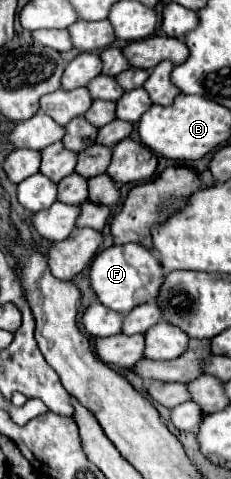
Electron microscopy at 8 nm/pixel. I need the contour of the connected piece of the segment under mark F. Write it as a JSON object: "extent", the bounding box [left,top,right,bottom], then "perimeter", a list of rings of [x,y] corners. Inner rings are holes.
{"extent":[91,244,165,314],"perimeter":[[[141,244],[111,246],[95,256],[91,262],[91,288],[99,302],[115,312],[129,314],[133,306],[153,302],[165,282],[165,270],[161,260]]]}

